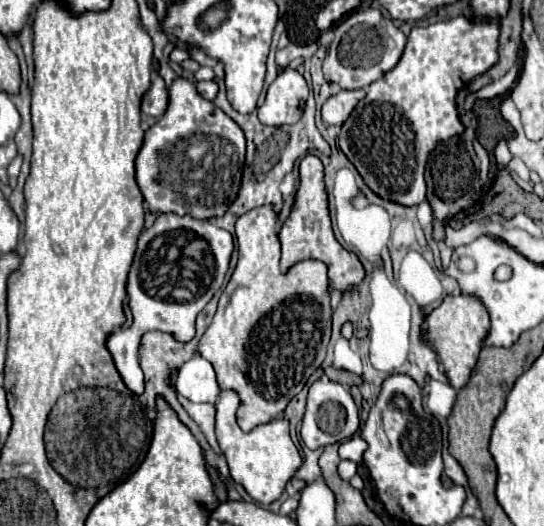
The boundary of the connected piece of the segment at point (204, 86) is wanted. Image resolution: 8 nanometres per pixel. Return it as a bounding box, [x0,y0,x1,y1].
[197,81,219,101]

